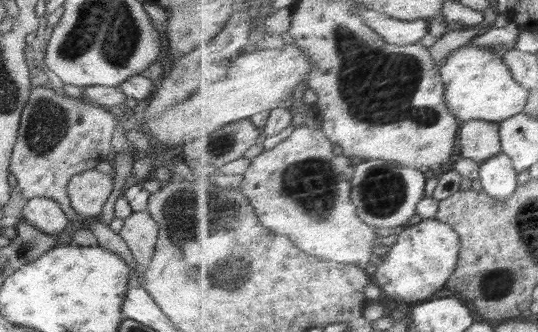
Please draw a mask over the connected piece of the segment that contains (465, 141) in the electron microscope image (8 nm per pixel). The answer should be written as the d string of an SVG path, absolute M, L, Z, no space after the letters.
M486 120L465 122L459 143L460 157L487 162L503 152L502 125Z

